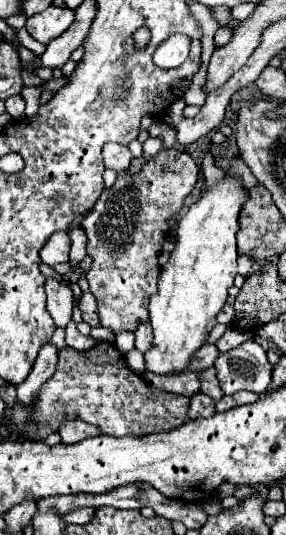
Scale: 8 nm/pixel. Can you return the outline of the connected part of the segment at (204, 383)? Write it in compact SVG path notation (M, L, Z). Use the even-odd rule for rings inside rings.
M213 367L201 371L201 391L203 391L205 395L209 395L213 401L217 401L217 399L223 397L223 391L221 391L221 387L219 387L219 383L217 383L217 377L215 377Z

